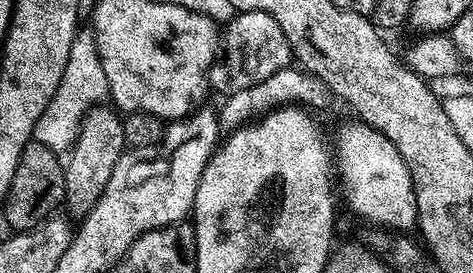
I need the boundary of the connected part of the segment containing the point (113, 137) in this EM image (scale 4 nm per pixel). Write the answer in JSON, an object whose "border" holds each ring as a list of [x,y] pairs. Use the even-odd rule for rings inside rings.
{"border":[[[96,105],[84,116],[79,136],[70,149],[67,157],[69,160],[66,160],[64,164],[64,199],[62,202],[65,210],[67,208],[69,212],[67,215],[73,221],[83,220],[97,204],[125,148],[124,123],[117,111],[105,105]]]}

